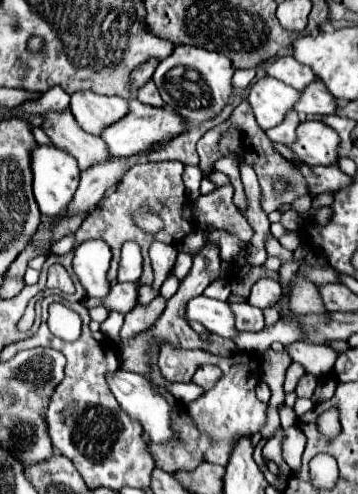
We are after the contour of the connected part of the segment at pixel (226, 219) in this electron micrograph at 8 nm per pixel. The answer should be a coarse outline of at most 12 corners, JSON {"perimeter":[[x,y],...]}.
{"perimeter":[[222,186],[194,202],[198,230],[226,230],[248,242],[252,228]]}

